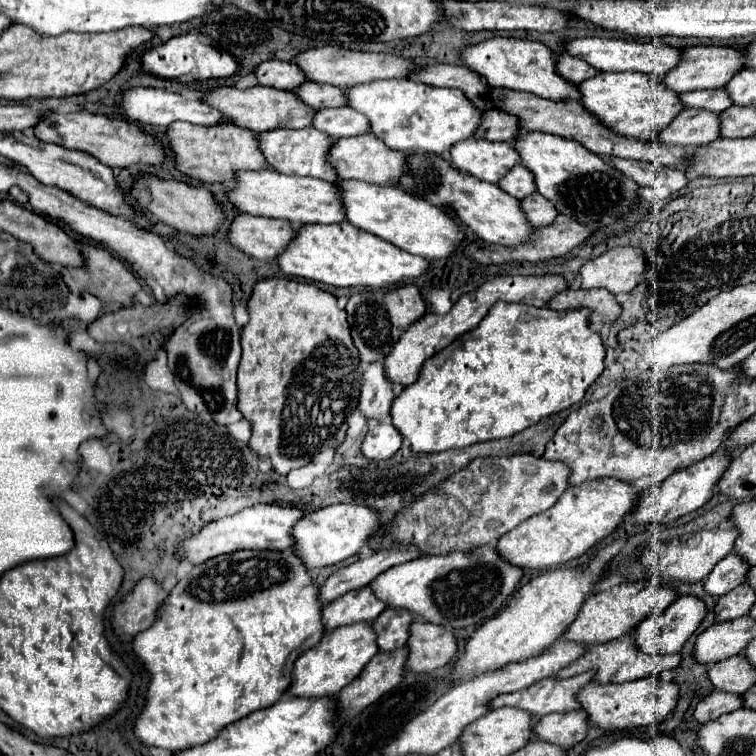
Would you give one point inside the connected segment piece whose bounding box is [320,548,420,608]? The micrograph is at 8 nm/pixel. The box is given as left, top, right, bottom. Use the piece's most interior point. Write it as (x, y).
(361, 573)

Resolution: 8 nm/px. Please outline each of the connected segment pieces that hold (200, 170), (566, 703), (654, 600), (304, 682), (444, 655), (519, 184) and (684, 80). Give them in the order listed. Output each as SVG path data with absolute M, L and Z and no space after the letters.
M174 122L164 132L168 150L174 156L176 170L188 178L196 178L204 184L232 182L236 170L262 170L266 160L258 150L254 132L238 126L192 126L190 122Z
M584 672L566 680L544 678L524 690L496 696L490 702L490 708L502 708L502 706L522 708L536 718L542 718L552 712L572 712L580 708L580 704L576 702L576 692L584 688L592 680L592 676L594 676L592 672Z
M650 578L646 582L628 582L618 584L606 592L588 596L576 616L576 620L566 628L566 634L562 634L564 640L584 646L604 644L608 640L616 640L624 634L628 634L642 618L646 618L652 612L662 612L670 602L674 602L678 596L660 582L660 578Z
M360 622L360 624L350 624L326 632L314 648L306 650L294 662L288 694L302 696L302 698L332 698L360 674L360 670L370 662L370 658L376 652L378 646L376 646L376 634L372 630L372 624Z
M422 620L412 622L408 634L408 662L414 672L432 672L450 662L456 654L456 638L444 626L428 624Z
M516 164L512 170L508 170L508 174L498 182L498 186L506 194L512 194L516 200L522 200L522 198L530 196L532 192L536 192L534 176L520 164Z
M692 46L692 48L682 48L682 56L680 62L664 76L664 78L656 78L650 76L652 82L662 82L668 90L674 92L690 92L690 90L706 90L706 88L720 88L724 86L738 70L744 68L744 58L742 52L732 48L732 46Z

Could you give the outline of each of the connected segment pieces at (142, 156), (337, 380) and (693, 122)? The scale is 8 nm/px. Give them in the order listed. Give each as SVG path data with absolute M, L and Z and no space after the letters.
M50 112L48 116L40 118L40 122L34 126L34 136L42 142L56 142L58 146L68 146L68 150L88 150L94 158L100 158L106 166L112 168L128 168L132 164L150 164L158 166L164 160L164 150L158 142L154 142L148 134L144 134L142 128L138 128L132 122L126 122L122 118L108 118L102 114L90 114L90 112L72 112L72 114L60 114Z
M266 278L254 284L252 296L248 300L248 324L240 332L240 344L242 344L242 358L238 364L238 410L244 414L244 418L252 420L252 438L248 446L258 454L258 456L268 456L272 460L272 466L278 474L286 476L292 468L306 466L310 462L310 456L320 452L322 448L334 448L338 442L344 440L346 434L346 418L358 404L358 394L360 394L360 382L362 382L362 366L358 358L358 350L352 344L350 338L350 328L346 322L346 310L338 308L336 298L330 292L320 290L314 284L302 284L296 280L286 280L286 278Z
M686 108L672 120L672 124L668 124L668 128L662 130L662 134L650 136L648 140L658 138L664 144L694 148L694 146L708 144L718 136L720 136L720 128L718 128L716 114L708 110Z

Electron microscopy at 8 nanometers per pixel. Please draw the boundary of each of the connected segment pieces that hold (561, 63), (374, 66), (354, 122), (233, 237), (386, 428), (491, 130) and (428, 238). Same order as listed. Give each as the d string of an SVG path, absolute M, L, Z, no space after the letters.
M562 54L562 56L558 58L558 62L556 62L556 72L558 72L564 80L568 80L568 82L572 82L572 84L580 84L582 80L592 78L592 76L598 74L598 72L596 72L592 66L588 66L584 60L580 60L580 58L576 58L576 56L570 56L570 54Z
M322 46L322 48L310 48L306 52L300 52L294 58L296 66L308 74L308 80L314 82L324 82L332 86L354 86L362 82L372 82L372 80L384 80L392 78L406 78L408 72L416 66L412 60L396 58L390 54L376 54L376 52L352 52L344 50L338 46Z
M324 108L316 110L316 118L312 122L312 128L332 136L358 136L368 132L368 120L364 114L352 110L352 108Z
M238 214L228 230L228 242L258 260L274 260L292 238L290 222L250 214Z
M376 424L362 440L362 454L372 460L386 460L396 454L400 444L402 436L392 424Z
M486 110L482 112L482 122L476 130L476 138L486 140L502 140L502 142L514 142L518 134L518 120L506 112L500 110Z
M336 180L340 190L346 220L356 228L362 228L382 240L422 258L448 258L454 246L464 238L454 220L422 198L416 198L396 186L378 186L360 180Z

